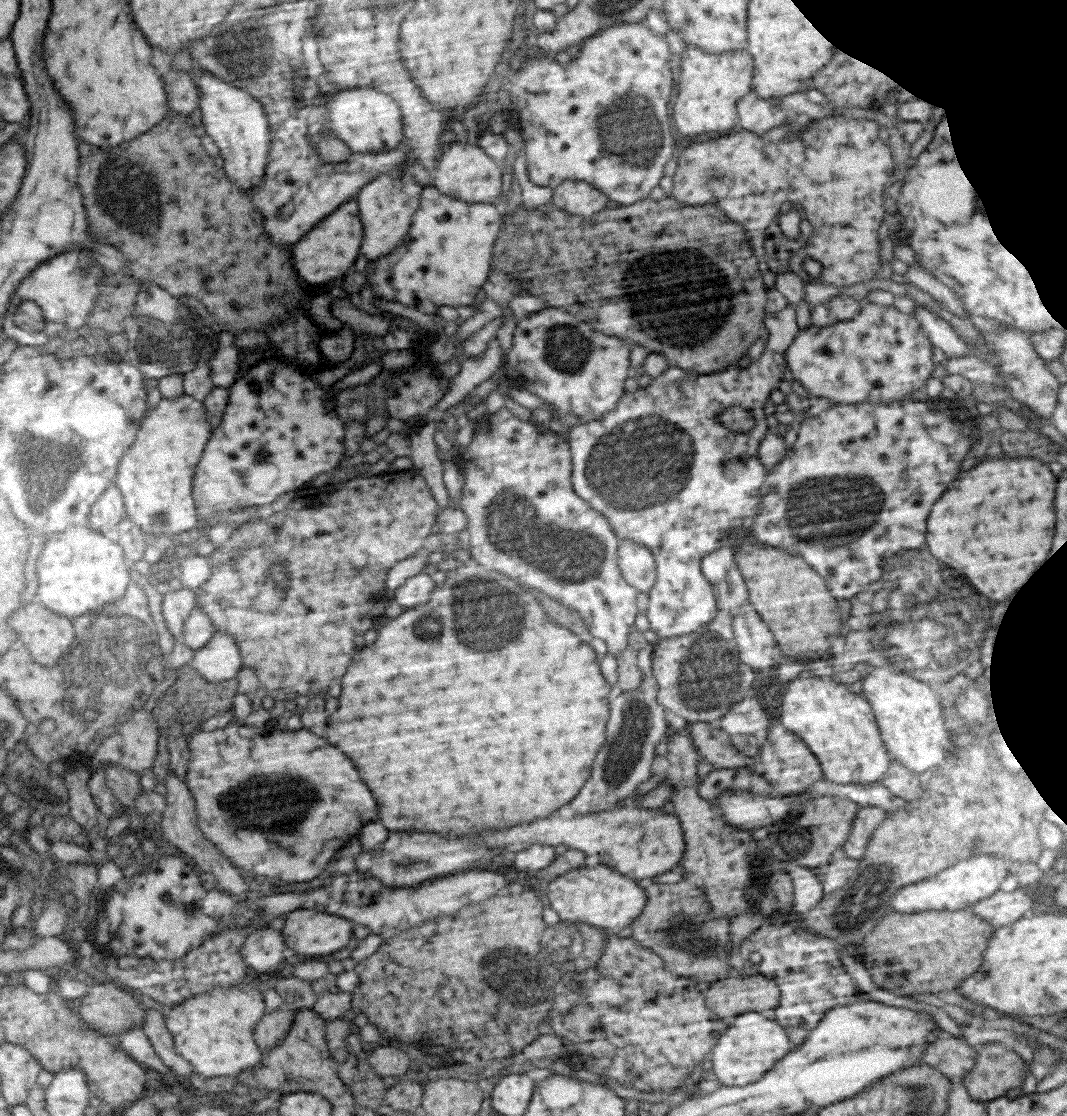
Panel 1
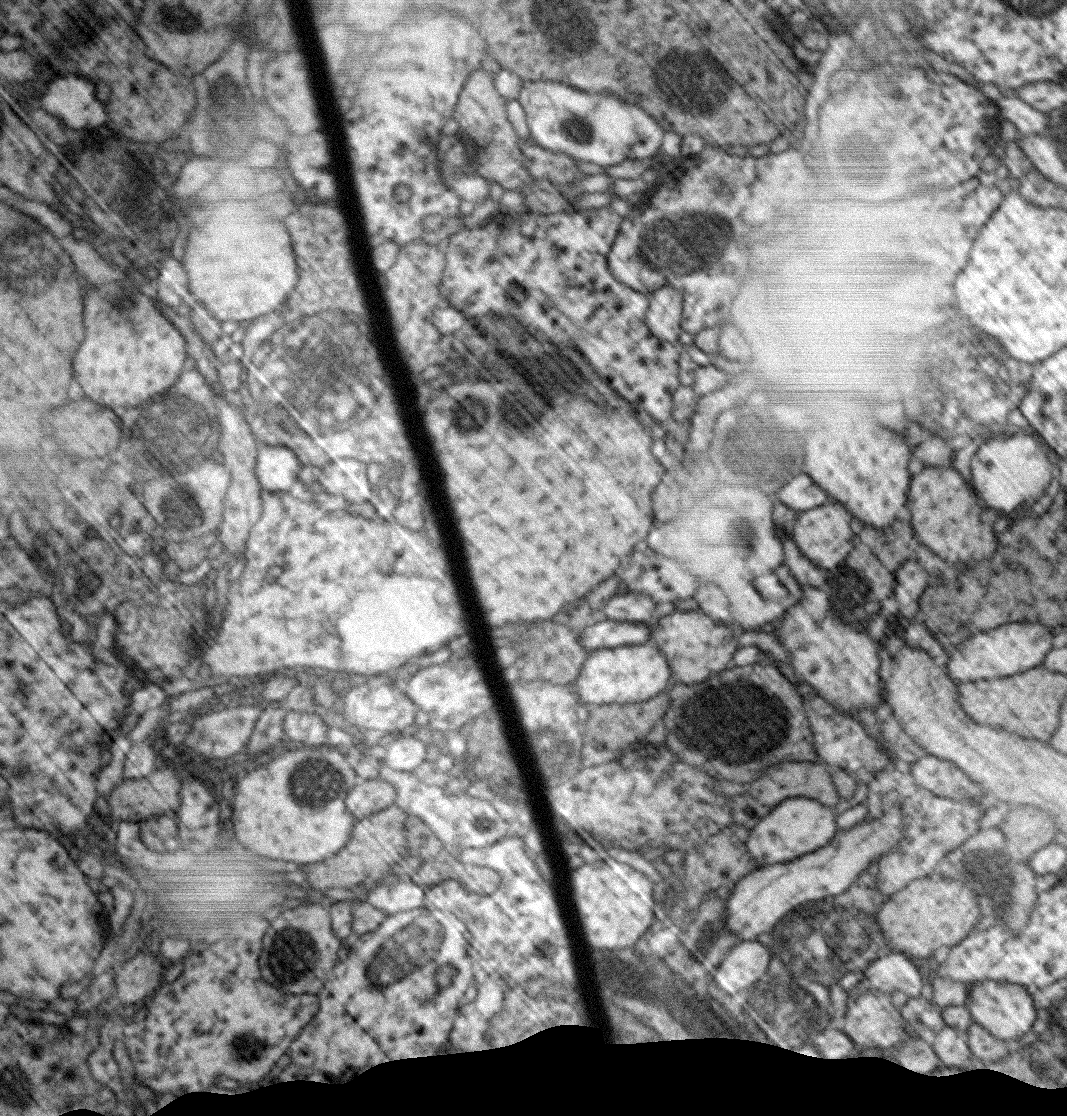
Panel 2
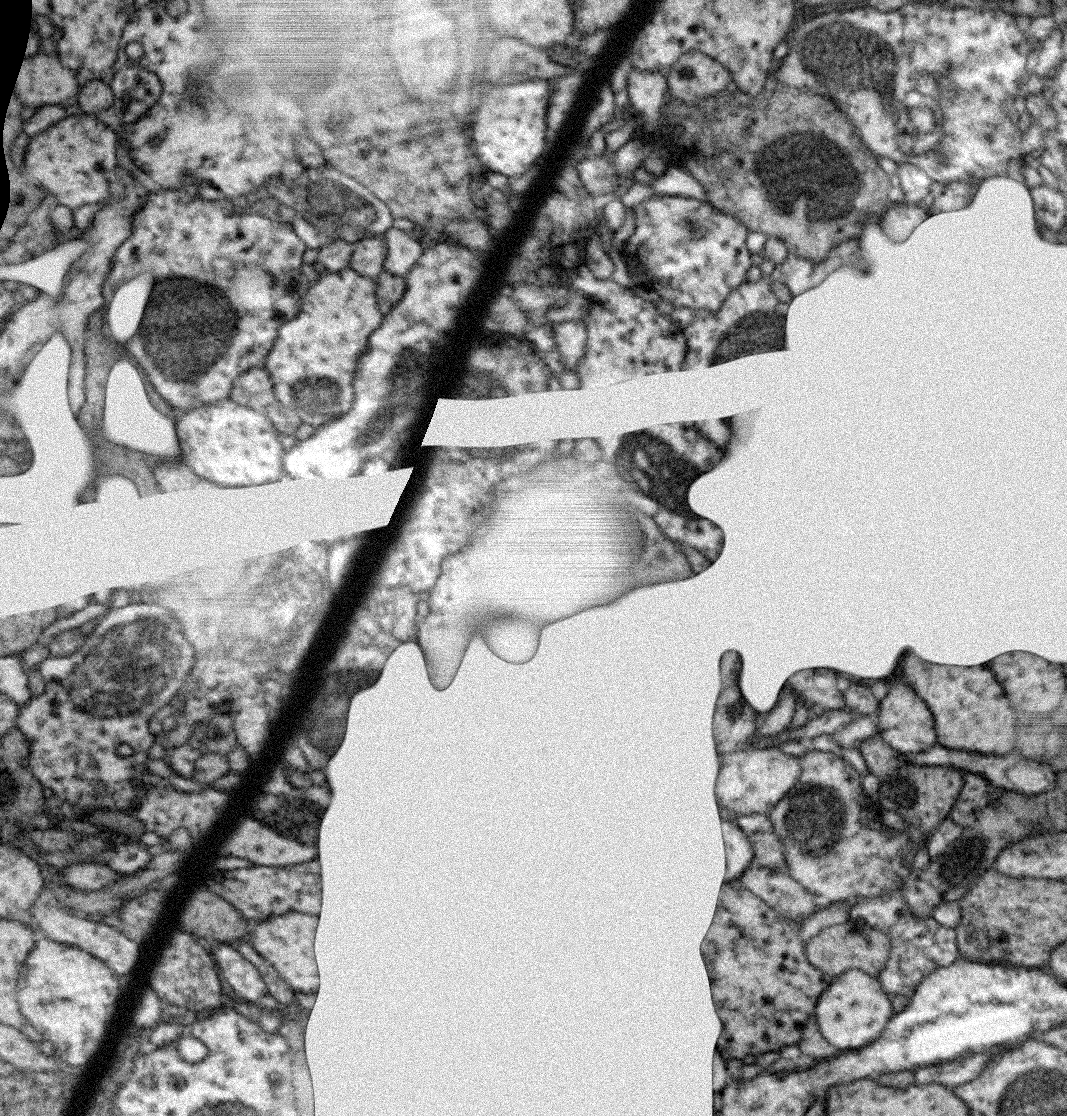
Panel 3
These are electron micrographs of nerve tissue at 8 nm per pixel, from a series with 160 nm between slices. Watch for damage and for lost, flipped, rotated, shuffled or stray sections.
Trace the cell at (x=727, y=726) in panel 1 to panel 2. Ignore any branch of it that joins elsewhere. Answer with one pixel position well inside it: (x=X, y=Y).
(x=803, y=493)

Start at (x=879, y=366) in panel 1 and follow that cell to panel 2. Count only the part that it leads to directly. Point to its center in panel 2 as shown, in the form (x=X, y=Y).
(x=900, y=131)

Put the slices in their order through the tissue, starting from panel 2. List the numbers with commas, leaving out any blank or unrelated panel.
2, 1, 3

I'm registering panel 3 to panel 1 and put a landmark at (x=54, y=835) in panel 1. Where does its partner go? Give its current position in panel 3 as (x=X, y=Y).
(x=208, y=763)

